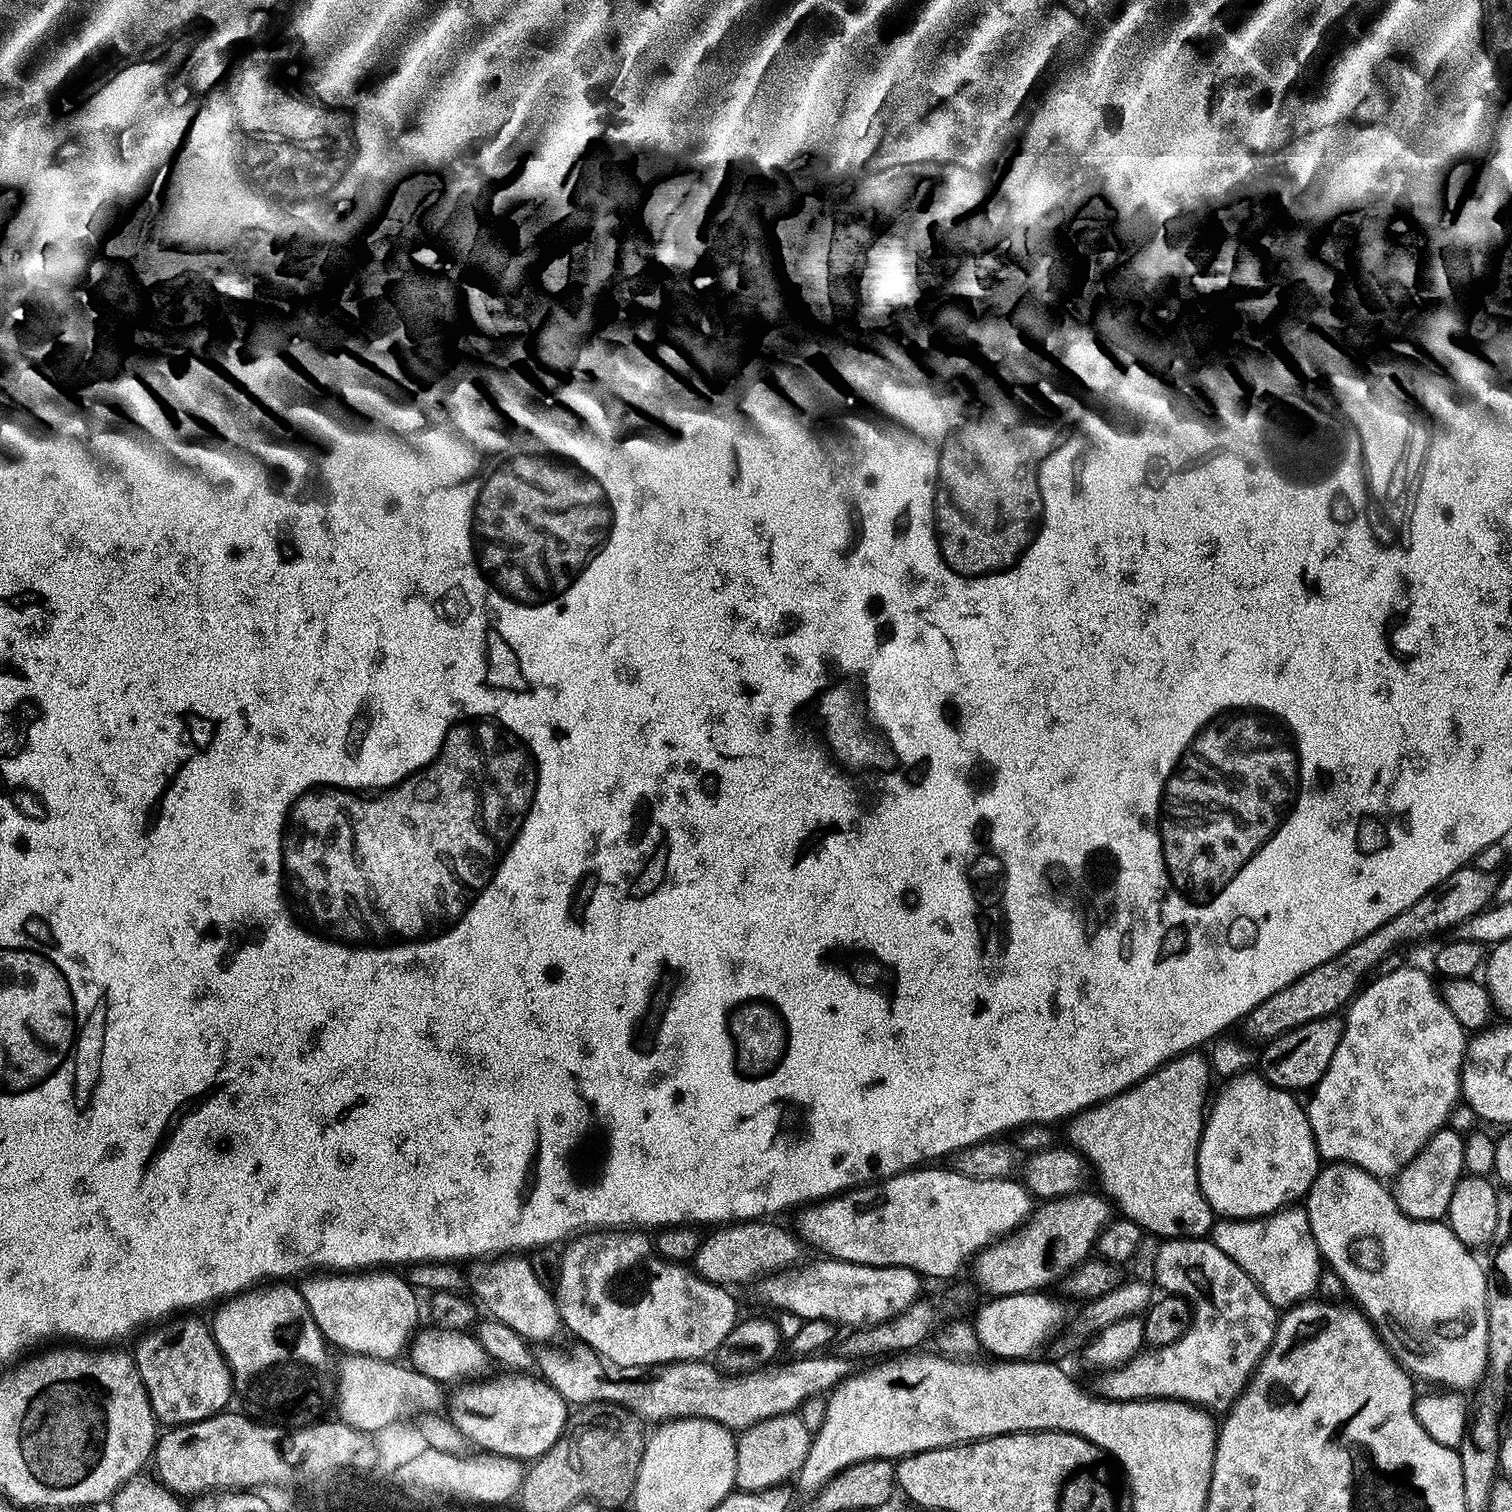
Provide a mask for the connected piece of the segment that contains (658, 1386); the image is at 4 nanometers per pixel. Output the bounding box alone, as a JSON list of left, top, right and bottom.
[535,1346,845,1430]

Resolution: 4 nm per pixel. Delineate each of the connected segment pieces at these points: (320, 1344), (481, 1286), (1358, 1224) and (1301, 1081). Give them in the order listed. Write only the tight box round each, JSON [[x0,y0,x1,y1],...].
[[210,1282,330,1383],[466,1254,563,1344],[1306,1162,1490,1390],[1258,1016,1343,1092]]

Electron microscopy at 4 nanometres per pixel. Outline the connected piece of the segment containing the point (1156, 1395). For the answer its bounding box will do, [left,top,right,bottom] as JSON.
[1100,1238,1278,1410]

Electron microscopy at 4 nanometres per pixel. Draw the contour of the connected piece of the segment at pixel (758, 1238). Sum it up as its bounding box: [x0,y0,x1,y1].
[695,1222,801,1286]

